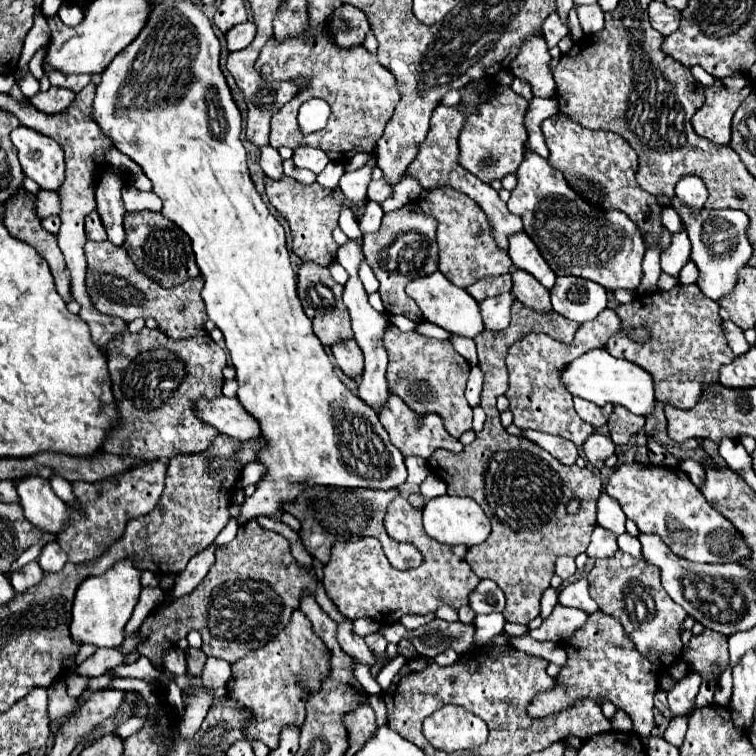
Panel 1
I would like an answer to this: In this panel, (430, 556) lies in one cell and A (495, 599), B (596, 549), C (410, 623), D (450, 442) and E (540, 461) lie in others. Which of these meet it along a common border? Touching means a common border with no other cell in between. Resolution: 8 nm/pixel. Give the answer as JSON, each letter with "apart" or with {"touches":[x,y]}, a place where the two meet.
{"A":{"touches":[471,591]},"B":"apart","C":{"touches":[415,614]},"D":"apart","E":{"touches":[470,565]}}

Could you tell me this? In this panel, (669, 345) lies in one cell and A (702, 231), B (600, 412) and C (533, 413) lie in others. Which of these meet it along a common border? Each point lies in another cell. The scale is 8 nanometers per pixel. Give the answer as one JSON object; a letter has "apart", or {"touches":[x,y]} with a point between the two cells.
{"A":{"touches":[705,295]},"B":"apart","C":{"touches":[620,326]}}

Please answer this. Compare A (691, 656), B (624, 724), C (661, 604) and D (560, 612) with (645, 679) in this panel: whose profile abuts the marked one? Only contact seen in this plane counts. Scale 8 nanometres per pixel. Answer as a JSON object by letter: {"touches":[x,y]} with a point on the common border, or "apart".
{"A":"apart","B":{"touches":[627,715]},"C":{"touches":[631,640]},"D":{"touches":[577,630]}}

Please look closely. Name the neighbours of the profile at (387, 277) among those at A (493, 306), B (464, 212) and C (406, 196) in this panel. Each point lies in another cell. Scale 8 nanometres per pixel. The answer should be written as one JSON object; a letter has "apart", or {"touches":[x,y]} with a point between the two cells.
{"A":"apart","B":{"touches":[435,232]},"C":{"touches":[400,207]}}

